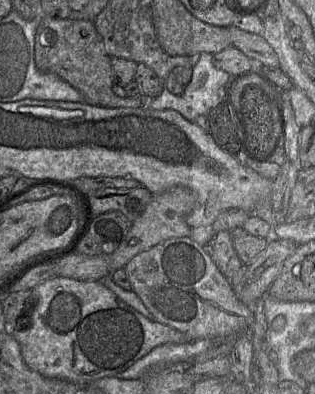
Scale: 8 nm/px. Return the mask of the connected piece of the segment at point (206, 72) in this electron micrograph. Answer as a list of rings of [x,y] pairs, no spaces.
[[[203,52],[192,67],[192,79],[184,86],[181,95],[174,95],[165,87],[161,94],[148,99],[147,107],[153,110],[172,109],[185,119],[194,122],[221,103],[229,74],[213,64],[213,54]]]

